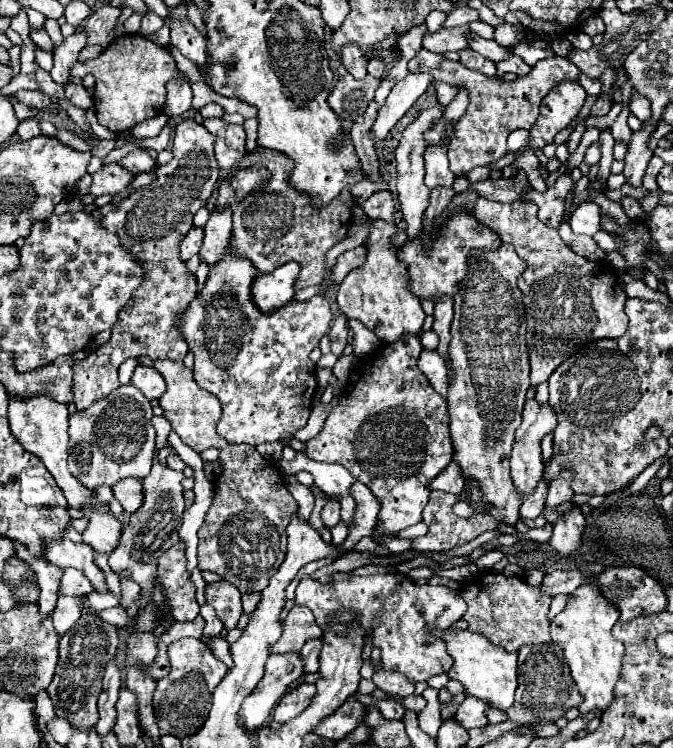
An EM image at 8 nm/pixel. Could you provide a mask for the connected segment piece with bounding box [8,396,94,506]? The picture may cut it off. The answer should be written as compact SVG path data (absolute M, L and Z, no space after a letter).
M34 396L26 402L10 400L8 406L8 420L12 434L16 440L24 446L24 450L32 452L42 460L42 464L48 468L48 472L54 476L56 484L62 488L64 496L70 500L72 506L80 506L82 502L94 498L94 494L84 488L68 470L68 408L66 404L60 404L56 400L50 400L46 396Z

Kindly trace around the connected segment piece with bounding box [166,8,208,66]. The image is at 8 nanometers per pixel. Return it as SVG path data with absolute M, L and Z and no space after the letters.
M168 8L168 18L170 22L170 42L194 64L204 66L208 62L208 52L206 52L206 36L196 30L196 26L190 22L188 16L176 18L172 14L172 8Z

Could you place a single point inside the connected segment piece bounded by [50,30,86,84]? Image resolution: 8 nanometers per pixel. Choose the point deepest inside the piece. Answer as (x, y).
(66, 54)

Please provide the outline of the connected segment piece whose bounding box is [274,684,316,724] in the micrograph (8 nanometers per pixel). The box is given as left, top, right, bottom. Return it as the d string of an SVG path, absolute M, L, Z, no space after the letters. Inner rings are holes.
M300 684L298 688L294 688L292 692L280 698L278 706L274 708L274 720L284 724L296 718L300 712L304 712L304 708L308 708L314 694L316 694L316 688L312 684Z

